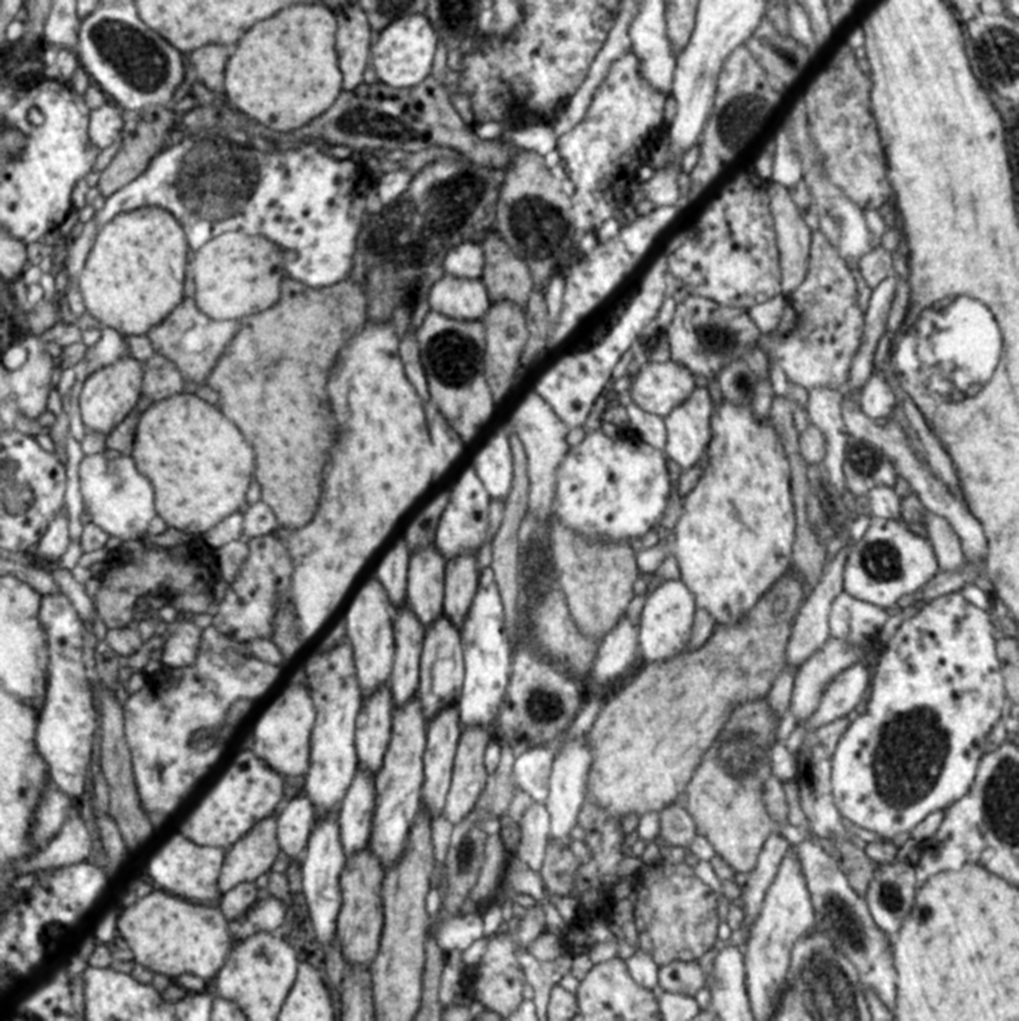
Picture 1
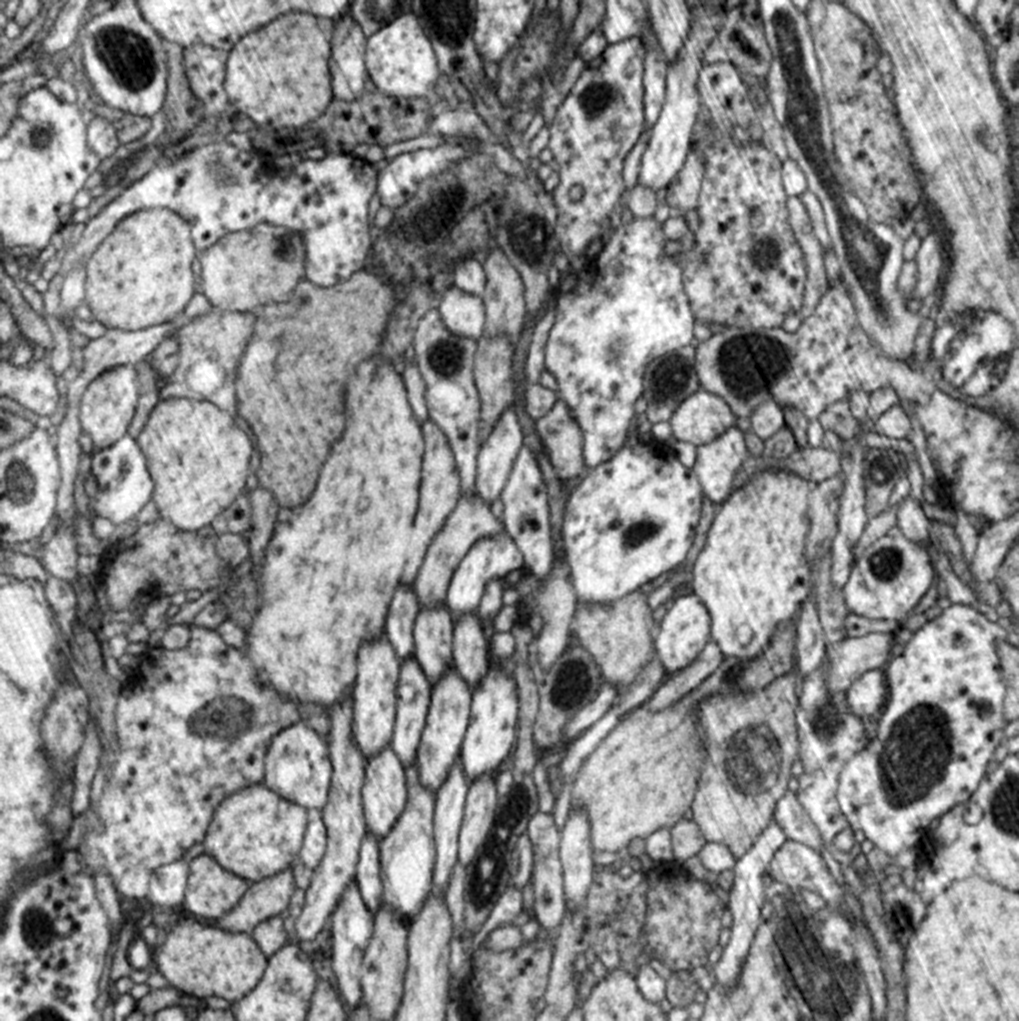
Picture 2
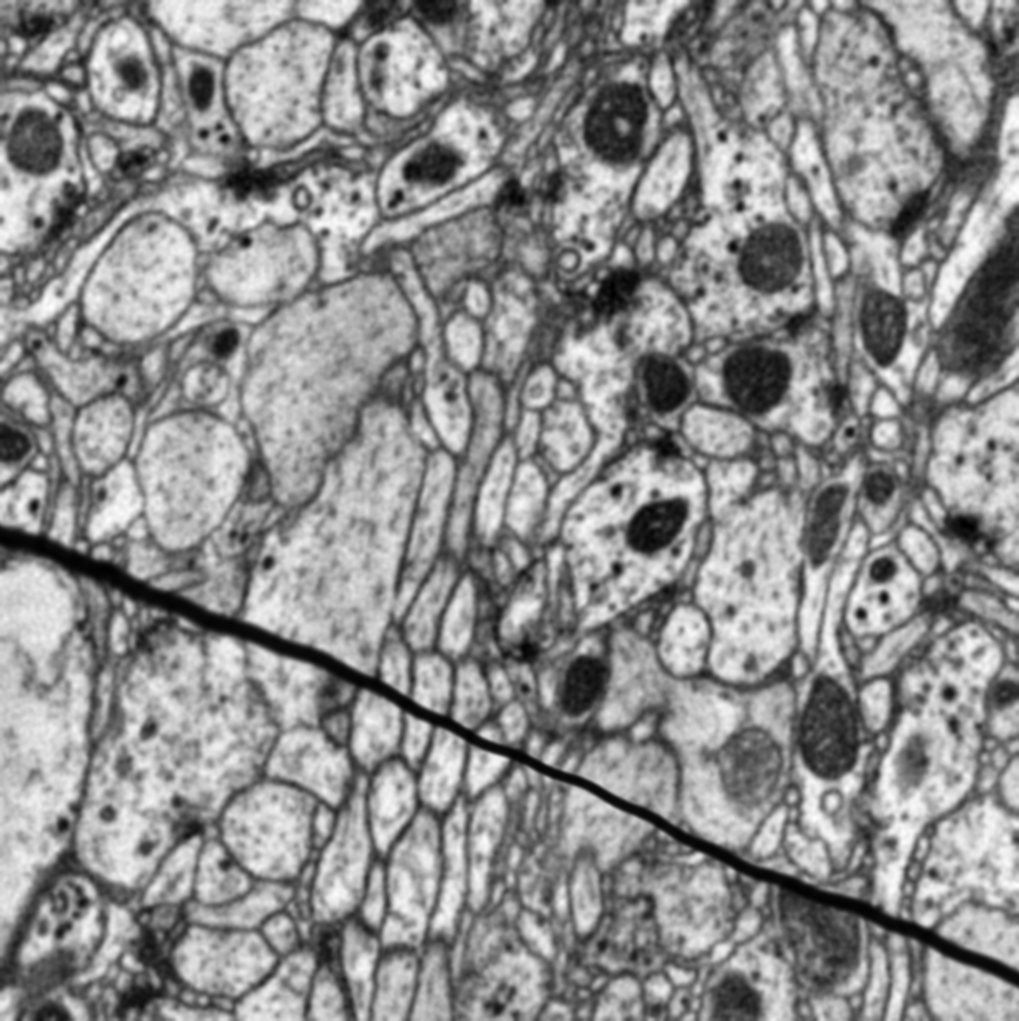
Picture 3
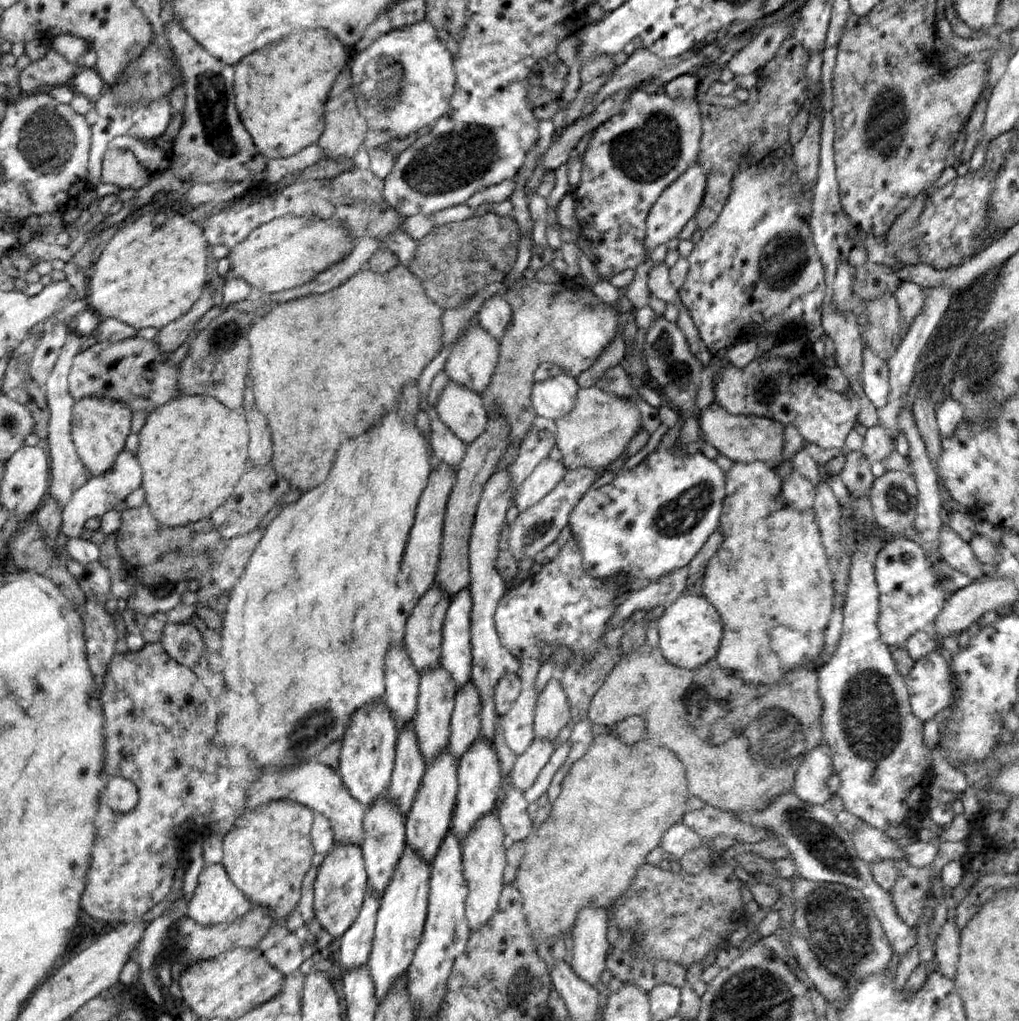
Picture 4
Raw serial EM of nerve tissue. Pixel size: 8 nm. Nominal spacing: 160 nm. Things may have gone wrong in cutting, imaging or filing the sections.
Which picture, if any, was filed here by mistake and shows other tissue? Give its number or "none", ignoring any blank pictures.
none

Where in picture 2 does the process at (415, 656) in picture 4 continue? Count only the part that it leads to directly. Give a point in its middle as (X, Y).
(471, 521)

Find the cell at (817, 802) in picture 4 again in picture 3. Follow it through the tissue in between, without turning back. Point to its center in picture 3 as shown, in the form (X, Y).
(768, 842)

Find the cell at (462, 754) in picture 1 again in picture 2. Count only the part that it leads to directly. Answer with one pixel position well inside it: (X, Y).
(482, 799)

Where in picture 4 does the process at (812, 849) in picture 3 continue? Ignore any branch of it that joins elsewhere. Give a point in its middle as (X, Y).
(874, 847)

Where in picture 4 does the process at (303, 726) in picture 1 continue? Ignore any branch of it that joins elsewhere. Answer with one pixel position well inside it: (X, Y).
(307, 782)

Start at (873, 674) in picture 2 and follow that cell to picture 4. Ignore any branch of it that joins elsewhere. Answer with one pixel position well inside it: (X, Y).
(931, 678)

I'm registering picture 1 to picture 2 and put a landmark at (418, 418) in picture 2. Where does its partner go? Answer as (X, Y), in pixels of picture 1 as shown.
(426, 423)

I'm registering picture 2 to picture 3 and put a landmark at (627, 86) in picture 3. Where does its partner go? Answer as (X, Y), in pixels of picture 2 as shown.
(628, 84)

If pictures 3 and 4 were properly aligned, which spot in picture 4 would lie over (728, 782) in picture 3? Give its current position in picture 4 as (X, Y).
(746, 762)

